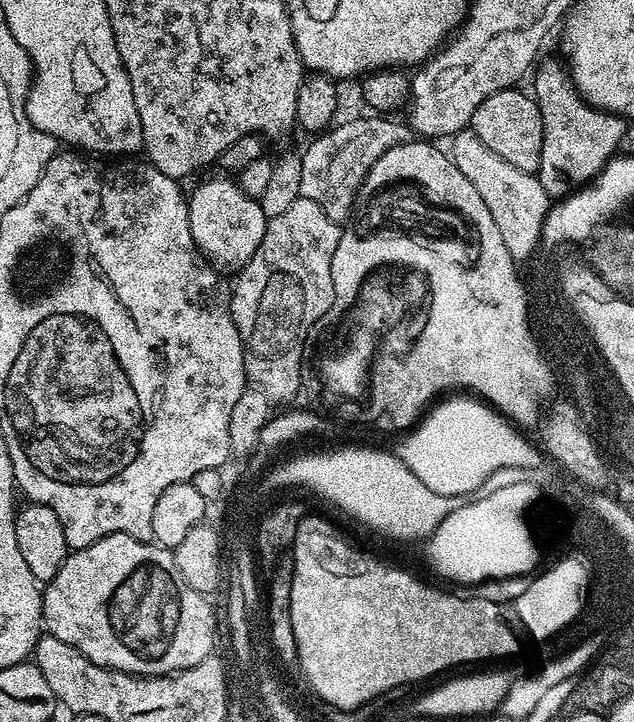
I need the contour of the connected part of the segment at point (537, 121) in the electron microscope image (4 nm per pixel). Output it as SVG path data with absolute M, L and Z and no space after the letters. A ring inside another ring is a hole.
M519 87L507 88L498 94L490 94L478 110L474 110L474 118L470 131L479 138L483 144L490 146L498 158L510 162L523 172L539 173L542 162L542 142L544 141L544 123L540 107L527 91L520 92Z

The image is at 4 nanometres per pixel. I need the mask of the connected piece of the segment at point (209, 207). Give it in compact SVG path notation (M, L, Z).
M224 176L210 181L209 184L200 184L193 192L190 192L188 221L194 242L217 269L242 270L248 265L249 260L254 258L254 250L258 250L258 246L262 242L262 234L266 234L269 217L265 216L257 197L246 195L235 179Z

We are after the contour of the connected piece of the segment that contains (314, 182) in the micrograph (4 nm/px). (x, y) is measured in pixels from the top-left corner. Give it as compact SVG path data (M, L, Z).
M381 117L354 118L313 137L305 152L301 153L300 197L308 198L322 207L331 221L342 224L351 217L356 196L364 184L374 162L381 157L386 147L382 140Z

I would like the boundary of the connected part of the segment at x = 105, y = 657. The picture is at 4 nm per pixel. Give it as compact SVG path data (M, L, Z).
M110 534L98 542L94 542L85 548L75 549L60 567L53 580L47 581L44 593L44 619L43 627L47 635L62 638L62 642L72 644L90 662L94 662L103 668L113 668L115 672L129 672L132 676L170 676L174 672L181 672L187 668L198 666L206 657L213 655L216 644L216 612L205 593L194 590L182 578L182 570L178 570L175 555L167 548L161 548L155 542L145 542L130 538L130 534Z

